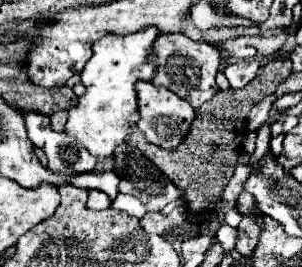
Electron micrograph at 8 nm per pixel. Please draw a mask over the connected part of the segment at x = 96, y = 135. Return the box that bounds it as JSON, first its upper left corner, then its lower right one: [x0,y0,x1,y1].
[65,28,159,160]

